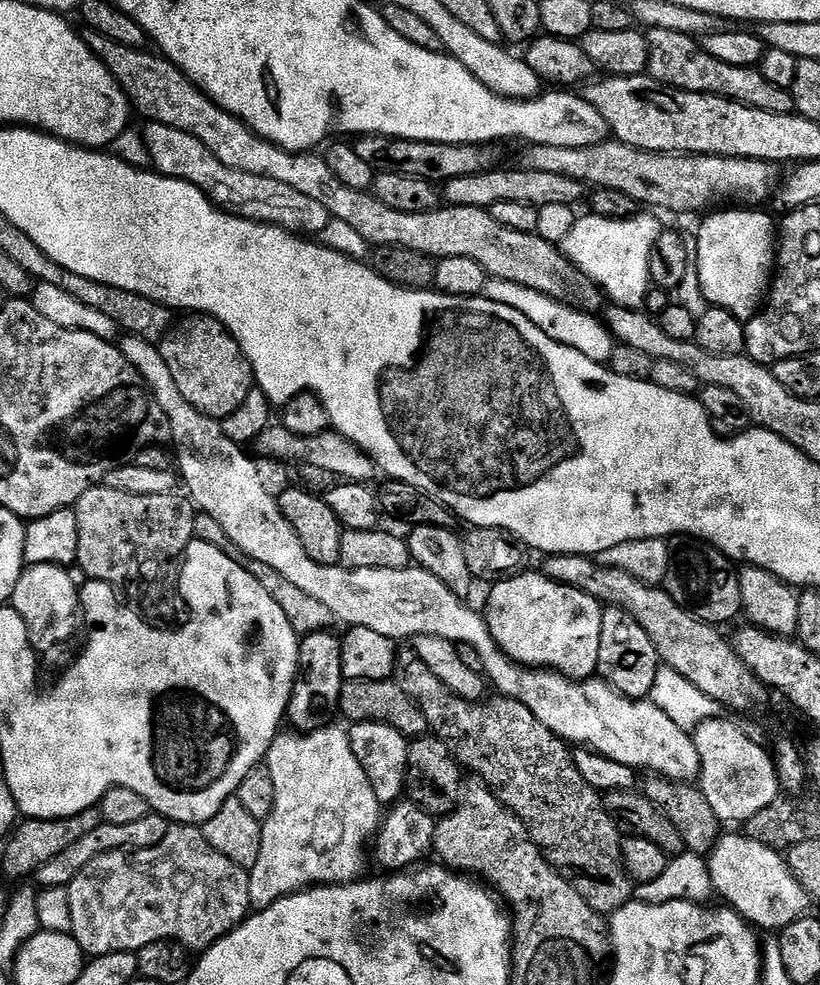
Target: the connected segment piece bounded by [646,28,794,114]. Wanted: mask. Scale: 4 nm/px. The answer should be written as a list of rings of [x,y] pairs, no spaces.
[[[649,28],[646,35],[648,38],[647,75],[660,84],[666,84],[670,88],[681,88],[687,92],[709,92],[767,112],[786,114],[793,111],[794,98],[791,91],[774,86],[774,83],[763,76],[759,67],[743,68],[729,66],[727,62],[718,62],[718,58],[706,54],[703,43],[697,37],[678,34],[674,30]]]

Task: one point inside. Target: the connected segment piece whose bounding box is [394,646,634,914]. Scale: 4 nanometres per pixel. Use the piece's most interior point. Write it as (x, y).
(531, 770)

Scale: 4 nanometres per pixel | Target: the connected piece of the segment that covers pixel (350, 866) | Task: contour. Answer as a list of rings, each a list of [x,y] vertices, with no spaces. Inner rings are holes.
[[[329,726],[320,728],[316,732],[291,734],[292,736],[280,734],[277,735],[276,741],[268,748],[266,767],[270,770],[270,778],[274,778],[274,806],[270,810],[270,814],[262,821],[264,825],[264,829],[262,830],[262,851],[258,854],[258,862],[254,862],[254,866],[248,874],[250,902],[253,909],[268,908],[271,904],[278,903],[283,896],[293,896],[296,892],[304,891],[305,888],[315,888],[329,884],[353,884],[367,873],[364,871],[368,868],[368,860],[370,864],[370,856],[369,853],[367,856],[364,851],[367,848],[369,851],[370,841],[380,830],[382,806],[374,794],[374,786],[370,786],[370,778],[366,778],[366,770],[362,770],[358,758],[354,758],[354,750],[348,741],[347,731],[343,727],[341,729],[336,727]]]

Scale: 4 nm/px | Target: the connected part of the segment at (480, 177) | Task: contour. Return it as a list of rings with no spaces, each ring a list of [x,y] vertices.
[[[497,166],[492,169],[491,172],[483,172],[482,174],[466,174],[462,178],[454,178],[449,180],[447,184],[443,185],[442,196],[445,201],[453,208],[486,208],[491,210],[498,202],[522,202],[526,206],[534,206],[535,208],[541,208],[542,206],[576,206],[579,205],[579,200],[583,198],[586,188],[585,185],[574,182],[574,178],[562,178],[562,174],[542,174],[538,170],[522,170],[518,166],[512,166],[512,169],[506,170],[504,166]]]

